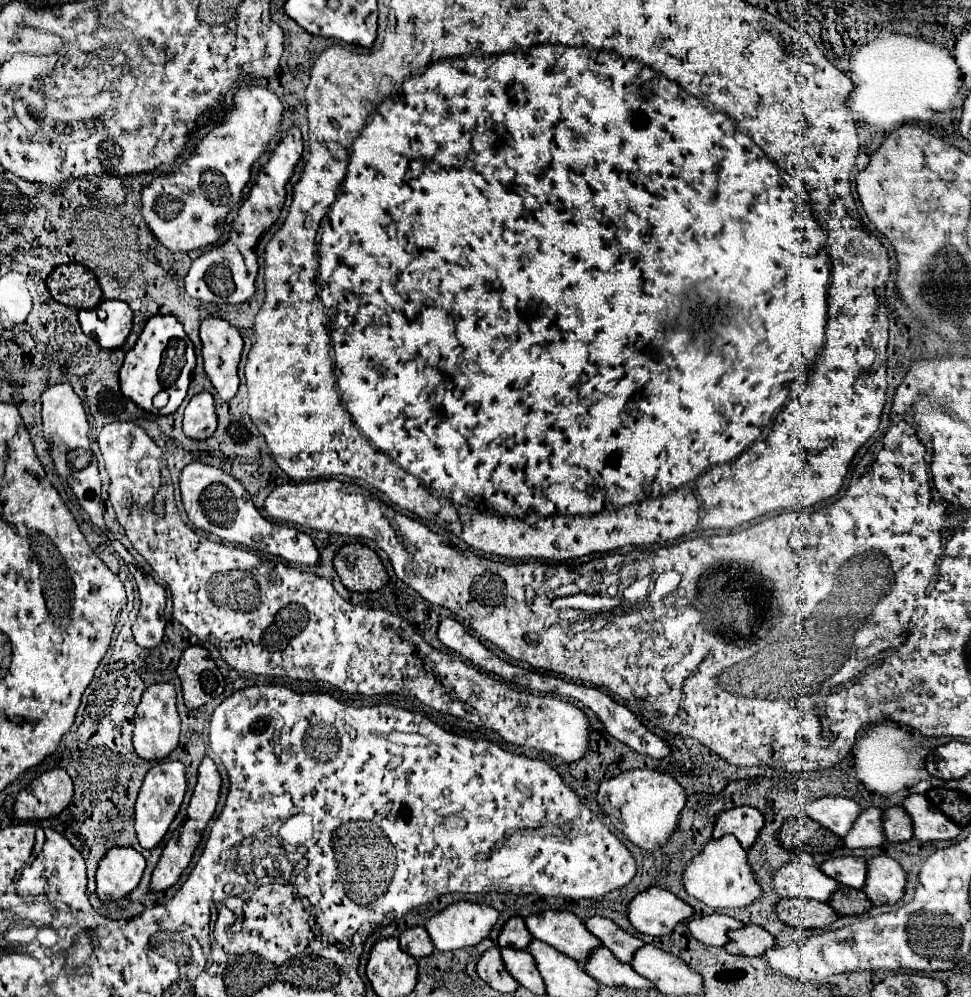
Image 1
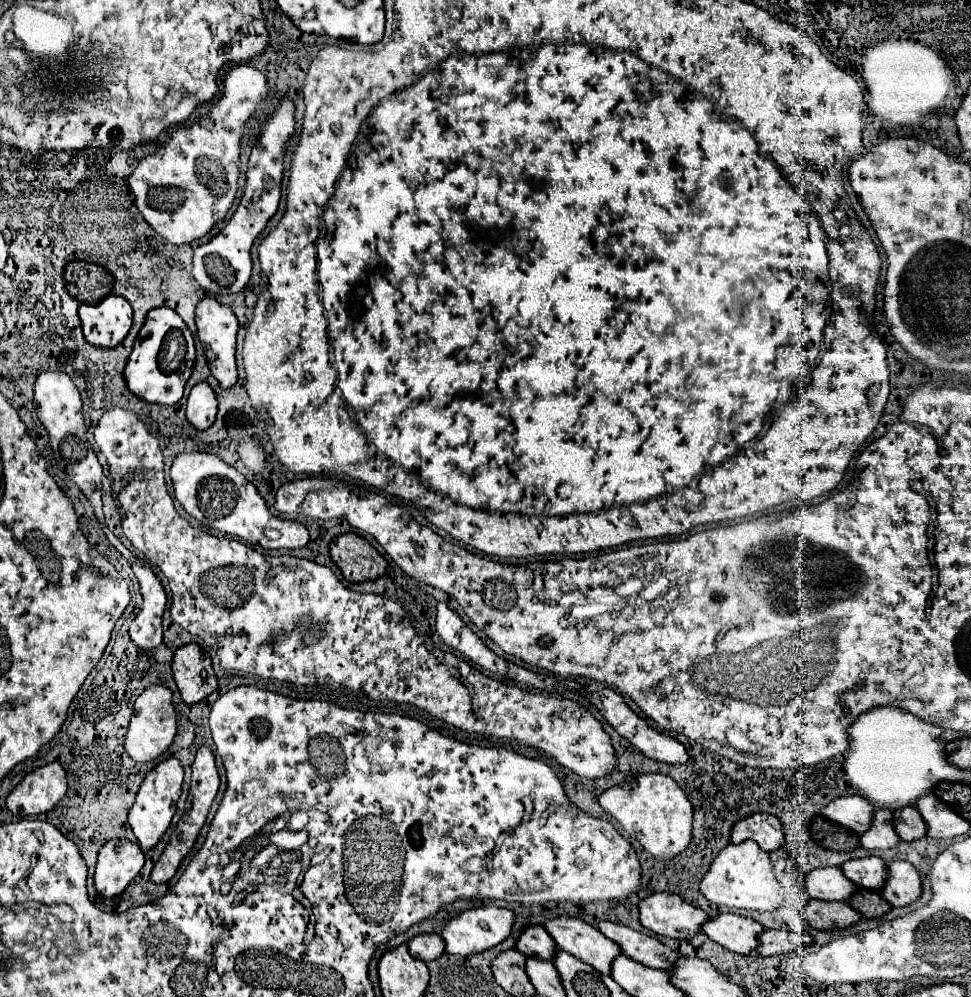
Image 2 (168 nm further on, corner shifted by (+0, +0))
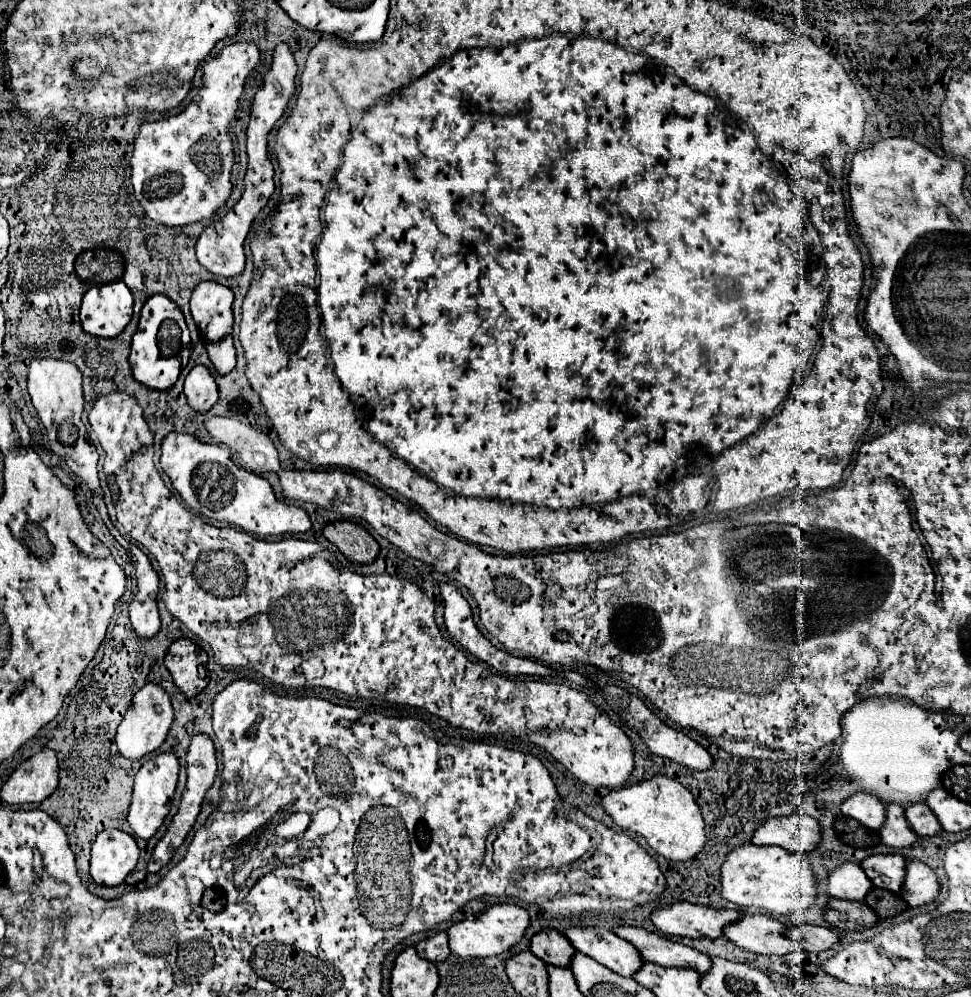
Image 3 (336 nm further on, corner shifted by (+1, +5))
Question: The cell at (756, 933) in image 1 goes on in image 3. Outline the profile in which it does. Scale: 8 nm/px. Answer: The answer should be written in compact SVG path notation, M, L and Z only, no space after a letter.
M801 925L801 927L791 927L787 931L787 937L799 939L801 947L807 953L819 953L831 949L835 943L839 943L839 935L831 931L829 927L815 927L815 925Z

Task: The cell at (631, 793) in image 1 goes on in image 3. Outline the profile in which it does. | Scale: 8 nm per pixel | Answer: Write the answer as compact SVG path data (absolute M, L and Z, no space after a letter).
M655 775L643 783L613 789L603 797L605 813L625 831L641 835L653 851L671 861L693 859L705 843L705 823L695 797L675 779Z

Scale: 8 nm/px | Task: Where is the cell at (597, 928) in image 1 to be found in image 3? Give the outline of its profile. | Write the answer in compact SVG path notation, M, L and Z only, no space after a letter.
M627 925L617 927L615 933L625 941L633 943L641 951L645 961L651 961L663 967L689 967L701 975L711 969L711 957L683 943L669 941L657 933L649 933L645 929L627 927Z

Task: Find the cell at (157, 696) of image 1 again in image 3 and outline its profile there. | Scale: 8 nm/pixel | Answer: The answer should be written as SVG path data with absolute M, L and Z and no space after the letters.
M147 683L133 695L133 701L127 713L123 715L123 721L117 727L115 743L117 743L119 755L123 755L125 759L143 759L145 755L153 753L163 745L171 723L173 723L173 707L167 691L163 687L157 687L155 683Z

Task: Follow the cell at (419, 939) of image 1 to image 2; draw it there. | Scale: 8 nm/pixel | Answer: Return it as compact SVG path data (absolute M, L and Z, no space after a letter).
M418 934L408 942L408 952L422 962L436 960L444 952L444 940L438 934Z

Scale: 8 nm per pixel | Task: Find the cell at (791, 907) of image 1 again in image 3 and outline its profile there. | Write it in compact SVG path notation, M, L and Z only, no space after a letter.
M831 899L825 917L833 927L839 927L845 931L863 931L873 927L879 921L875 911L871 911L867 903L843 901L843 899Z

